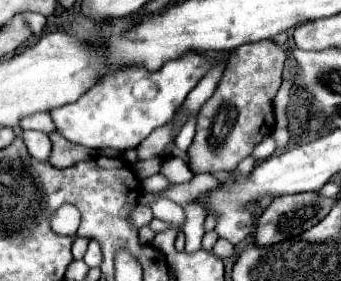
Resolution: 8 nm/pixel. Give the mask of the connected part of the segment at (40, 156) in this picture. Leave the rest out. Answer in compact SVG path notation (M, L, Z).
M25 131L23 141L25 141L27 151L31 153L31 157L35 157L37 161L47 161L49 159L51 141L49 141L47 135L43 135L41 131Z

